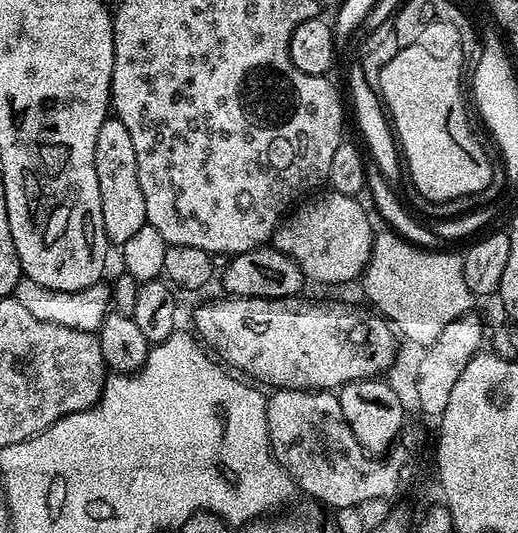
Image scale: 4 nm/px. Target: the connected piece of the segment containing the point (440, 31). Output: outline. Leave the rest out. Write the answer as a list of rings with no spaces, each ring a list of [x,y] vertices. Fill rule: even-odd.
[[[434,23],[411,45],[404,45],[399,49],[396,56],[380,70],[376,87],[381,103],[392,121],[396,143],[404,157],[404,168],[408,176],[410,172],[409,183],[428,200],[458,200],[461,196],[485,193],[486,188],[492,184],[492,158],[475,138],[472,120],[466,117],[466,104],[462,101],[464,85],[460,74],[463,49],[464,42],[457,33],[456,26]]]

